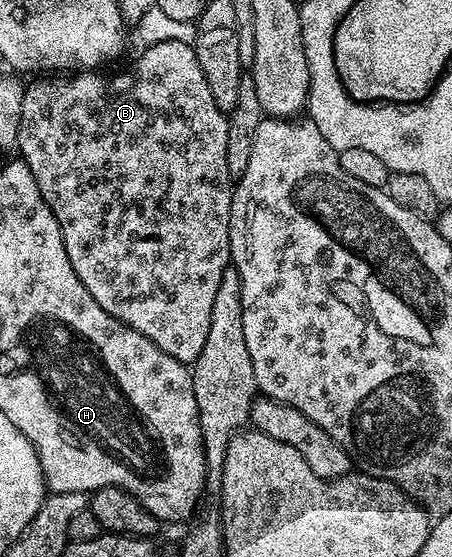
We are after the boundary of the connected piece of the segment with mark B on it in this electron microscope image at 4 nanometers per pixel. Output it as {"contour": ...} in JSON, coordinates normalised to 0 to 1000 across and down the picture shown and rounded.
{"contour":[[[383,74],[381,77],[325,81],[312,92],[316,95],[281,124],[270,124],[263,131],[248,133],[246,138],[226,131],[235,127],[173,127],[162,135],[122,136],[128,138],[122,145],[69,144],[75,147],[64,147],[53,163],[53,194],[44,199],[44,235],[40,237],[35,268],[38,273],[49,273],[42,275],[44,285],[62,300],[62,307],[71,307],[71,314],[80,321],[80,336],[88,336],[88,350],[97,350],[97,364],[106,364],[115,386],[124,386],[124,393],[133,400],[133,422],[142,429],[142,451],[150,451],[159,487],[168,487],[177,508],[186,508],[186,515],[195,515],[195,530],[204,530],[204,537],[212,537],[212,544],[221,544],[221,551],[230,551],[230,558],[239,558],[239,566],[248,566],[265,580],[310,594],[310,601],[336,609],[336,616],[345,616],[345,623],[354,623],[354,630],[363,630],[403,655],[420,659],[427,657],[431,645],[442,637],[442,628],[451,623],[451,609],[460,609],[460,587],[469,580],[469,551],[478,539],[478,522],[487,517],[487,501],[496,494],[496,487],[511,481],[513,476],[509,467],[509,388],[513,386],[520,327],[504,307],[504,228],[509,221],[502,205],[491,203],[487,192],[478,192],[478,178],[469,178],[460,142],[451,142],[451,127],[442,127],[442,106],[434,106],[434,92],[427,81]]]}

